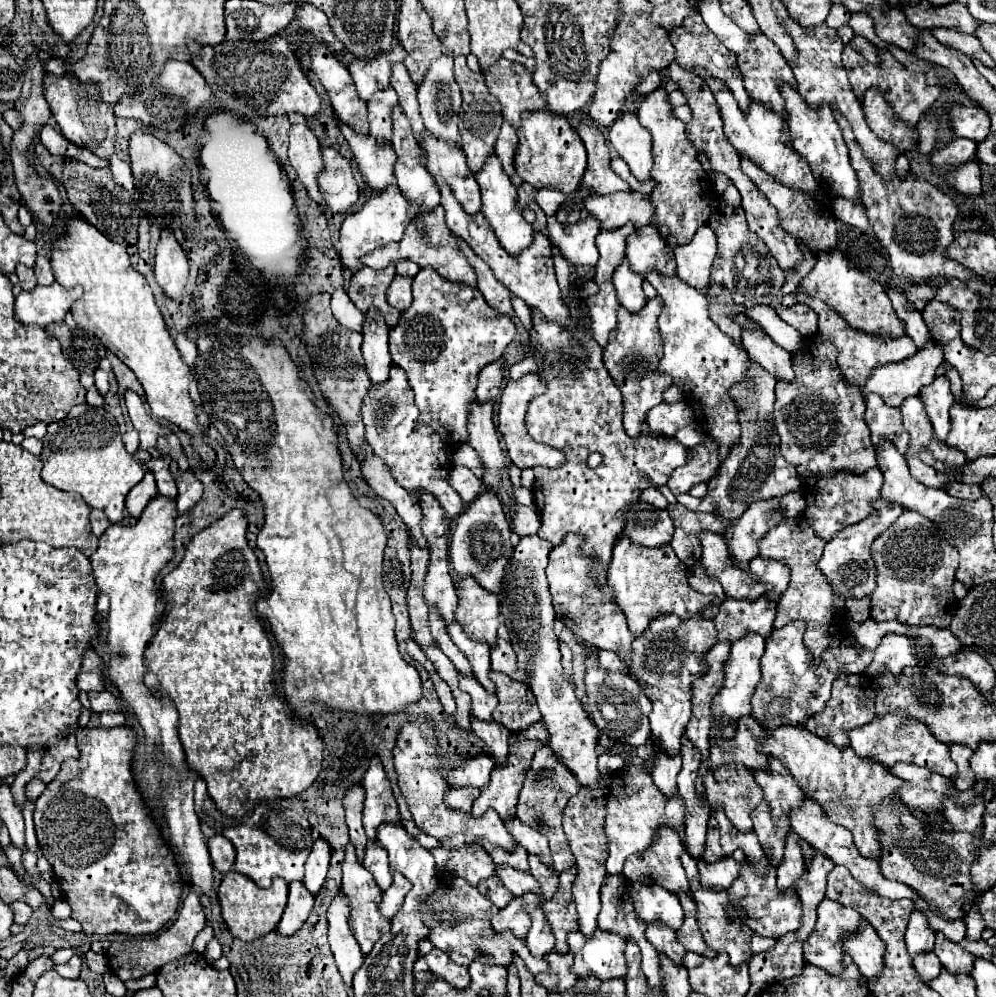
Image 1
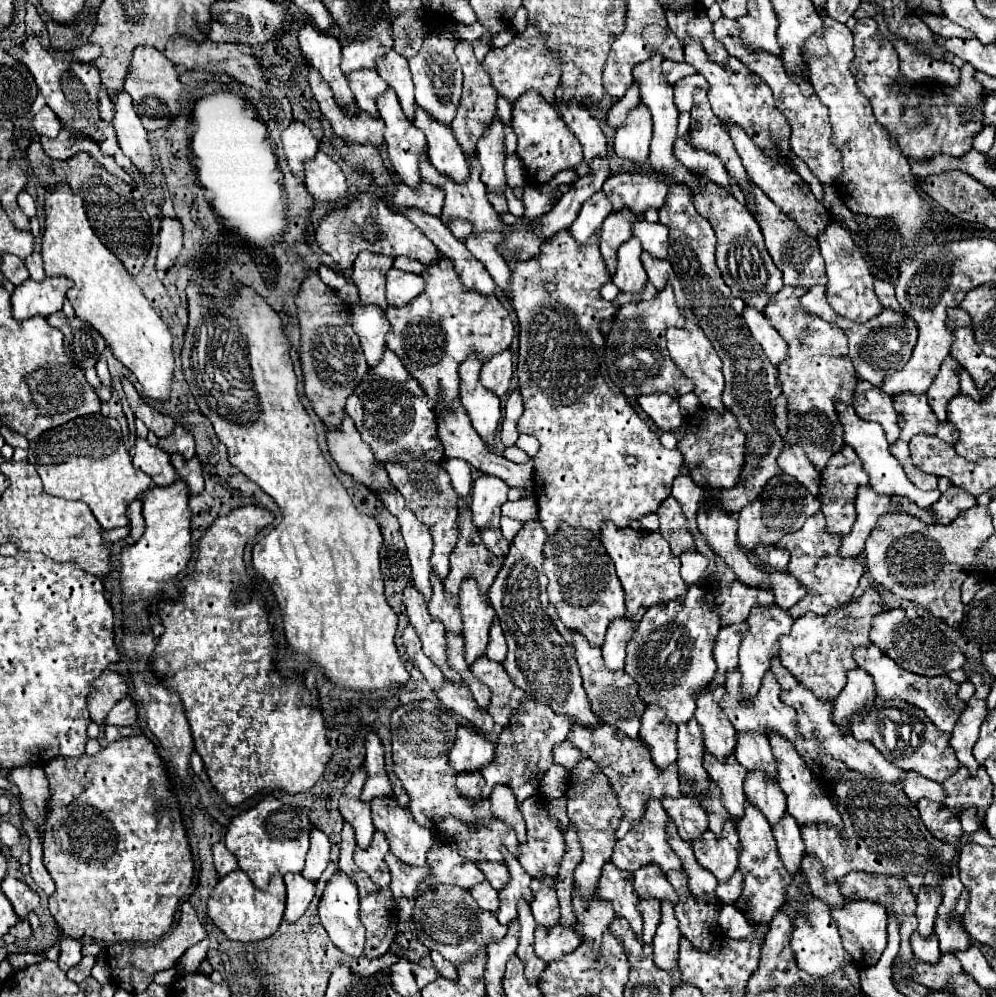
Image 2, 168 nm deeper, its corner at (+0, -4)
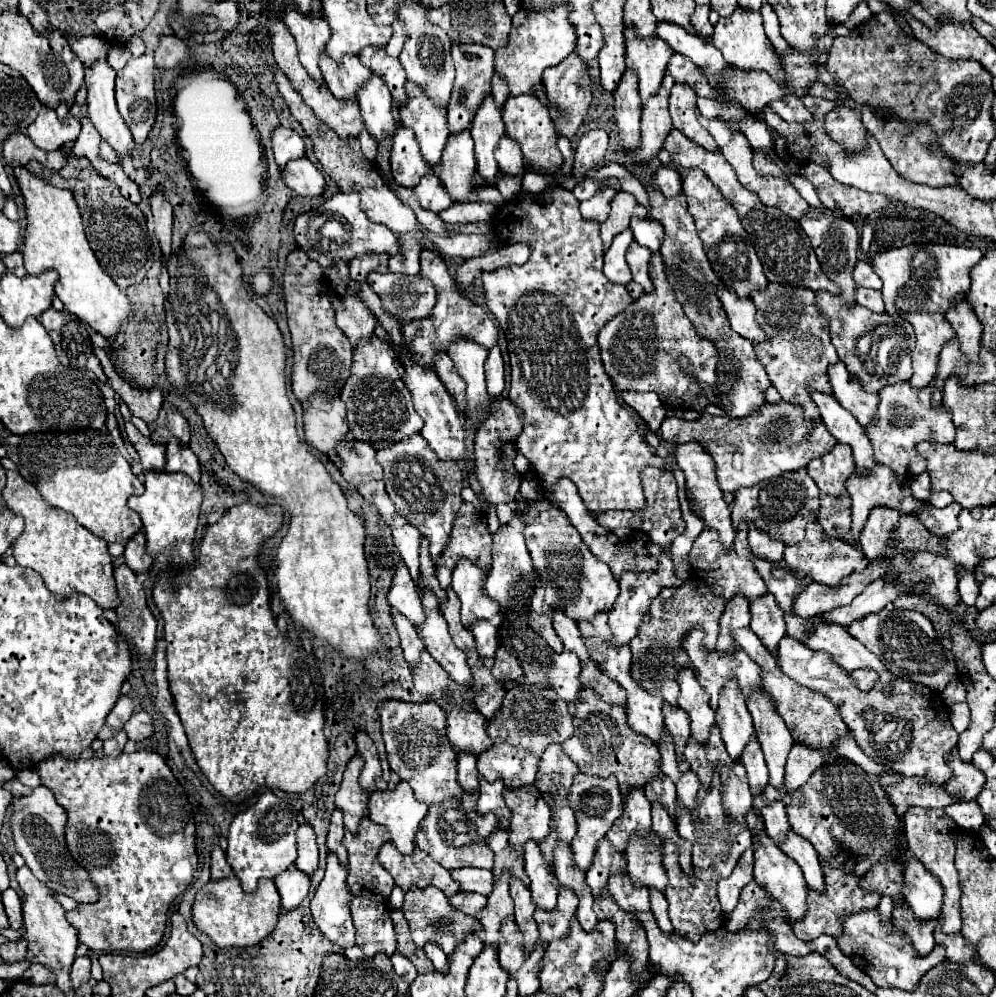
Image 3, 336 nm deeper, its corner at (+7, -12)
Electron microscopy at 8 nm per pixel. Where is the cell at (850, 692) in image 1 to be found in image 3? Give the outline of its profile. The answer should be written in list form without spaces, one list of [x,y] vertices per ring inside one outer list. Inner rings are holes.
[[[858,669],[856,673],[850,673],[850,677],[854,679],[854,685],[862,691],[870,691],[874,687],[874,683],[878,681],[878,675],[870,669]]]

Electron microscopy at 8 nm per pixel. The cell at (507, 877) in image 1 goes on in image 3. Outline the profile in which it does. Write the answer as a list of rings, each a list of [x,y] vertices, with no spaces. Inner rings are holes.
[[[452,869],[452,877],[460,883],[462,891],[476,891],[480,895],[490,895],[492,891],[492,873],[488,869]]]

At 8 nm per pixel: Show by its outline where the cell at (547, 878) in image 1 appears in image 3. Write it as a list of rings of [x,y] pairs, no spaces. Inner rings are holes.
[[[534,785],[504,793],[506,805],[512,811],[510,845],[518,855],[524,855],[526,841],[542,841],[550,833],[550,809]]]

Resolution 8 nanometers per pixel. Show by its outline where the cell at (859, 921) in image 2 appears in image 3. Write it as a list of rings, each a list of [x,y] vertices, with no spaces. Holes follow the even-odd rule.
[[[852,857],[850,859],[832,859],[828,865],[822,867],[824,879],[826,879],[826,891],[824,893],[808,891],[808,913],[806,913],[804,921],[792,923],[792,929],[794,929],[798,939],[812,941],[822,933],[832,935],[834,939],[840,939],[842,937],[842,921],[840,921],[840,917],[852,915],[852,913],[862,913],[862,911],[874,911],[878,907],[880,895],[862,891],[858,887],[856,875],[852,875],[850,869],[852,869]]]

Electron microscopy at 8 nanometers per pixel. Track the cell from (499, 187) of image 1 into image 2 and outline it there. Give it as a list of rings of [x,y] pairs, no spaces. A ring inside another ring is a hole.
[[[495,115],[491,125],[487,125],[487,131],[479,139],[477,145],[477,159],[481,163],[481,181],[487,185],[489,191],[499,191],[503,193],[507,183],[505,183],[505,125]]]

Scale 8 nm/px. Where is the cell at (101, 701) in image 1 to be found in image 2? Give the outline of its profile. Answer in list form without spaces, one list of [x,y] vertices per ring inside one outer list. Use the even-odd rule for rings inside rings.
[[[133,699],[119,701],[107,715],[105,725],[117,725],[117,727],[133,727],[137,723],[137,707]]]

